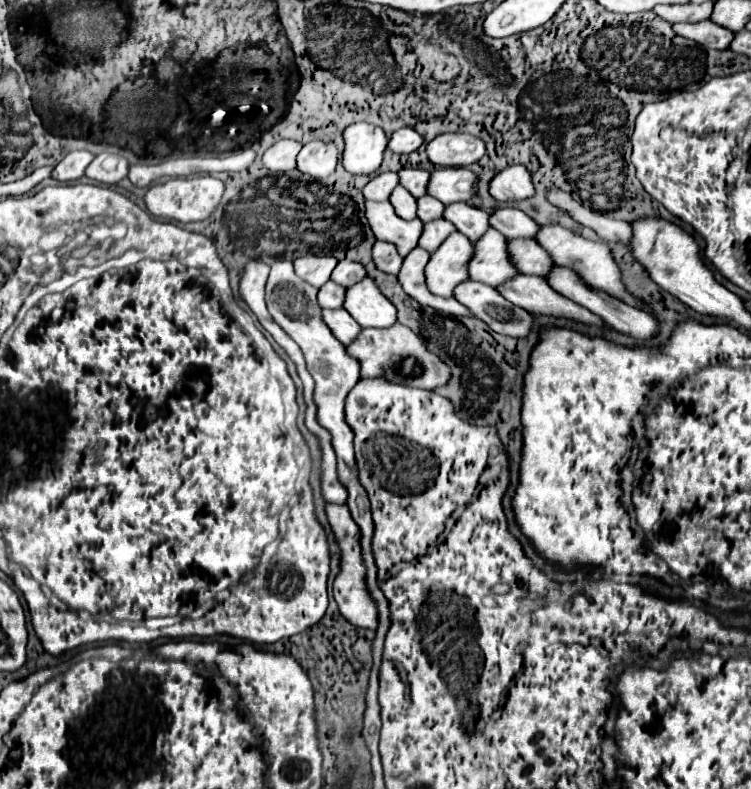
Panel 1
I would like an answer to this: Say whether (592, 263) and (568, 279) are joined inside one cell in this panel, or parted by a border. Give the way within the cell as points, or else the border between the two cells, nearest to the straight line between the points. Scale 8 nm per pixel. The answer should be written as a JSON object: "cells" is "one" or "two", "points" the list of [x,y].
{"cells":"two","points":[[553,263],[575,270],[576,274],[579,274],[584,282],[590,283],[592,286],[605,290],[608,294],[615,296]]}

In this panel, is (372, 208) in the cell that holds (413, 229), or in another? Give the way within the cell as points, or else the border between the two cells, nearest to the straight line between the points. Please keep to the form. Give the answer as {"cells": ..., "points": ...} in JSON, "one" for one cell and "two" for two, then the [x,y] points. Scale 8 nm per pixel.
{"cells":"one","points":[[392,224]]}

